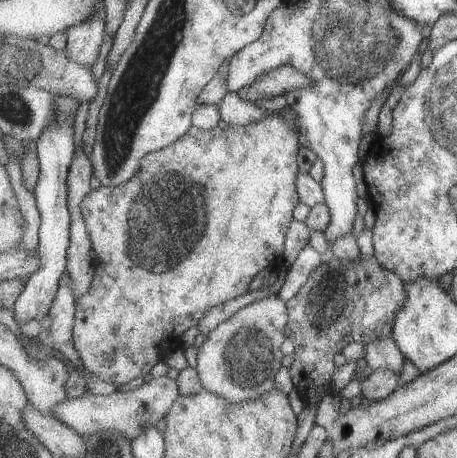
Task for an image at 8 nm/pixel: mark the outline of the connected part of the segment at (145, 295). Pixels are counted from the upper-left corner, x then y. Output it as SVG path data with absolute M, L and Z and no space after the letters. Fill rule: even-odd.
M283 112L269 114L261 122L255 122L249 126L229 125L229 128L217 127L214 131L206 131L193 126L177 142L145 156L137 176L133 176L127 184L112 187L102 186L99 190L92 190L85 196L81 210L83 210L94 251L98 254L100 270L95 273L91 290L76 300L73 344L85 367L92 374L105 382L115 384L117 387L149 374L158 360L162 360L167 351L173 350L170 335L180 338L188 328L197 326L201 317L205 316L205 312L210 308L245 294L249 290L249 284L253 282L253 278L255 279L261 270L265 270L267 266L278 266L283 254L285 254L285 238L287 238L289 226L295 220L293 219L293 210L301 202L297 180L301 173L299 170L299 150L302 146L300 141L298 118L287 120ZM203 192L207 192L207 196L211 192L213 200L205 200L204 204L201 195Z

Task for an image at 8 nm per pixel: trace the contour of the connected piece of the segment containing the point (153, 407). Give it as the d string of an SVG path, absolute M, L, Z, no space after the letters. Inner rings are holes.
M167 375L160 376L145 383L133 391L117 391L115 394L96 395L85 392L80 397L70 398L55 406L57 418L76 430L81 436L91 436L101 430L115 430L125 434L125 438L135 440L141 436L141 429L156 426L157 421L165 419L177 398L179 398L179 383Z

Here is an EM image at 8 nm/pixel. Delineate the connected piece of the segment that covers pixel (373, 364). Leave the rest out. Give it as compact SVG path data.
M394 337L381 338L365 345L366 362L374 370L391 368L400 374L405 364L406 356L401 352Z

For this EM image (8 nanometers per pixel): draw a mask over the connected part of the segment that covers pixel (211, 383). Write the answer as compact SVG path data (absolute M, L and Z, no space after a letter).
M268 296L260 301L256 300L218 324L209 332L209 338L206 341L197 343L197 369L205 390L239 404L239 402L255 400L276 387L276 379L283 366L281 360L285 356L281 352L281 344L287 338L286 326L289 322L287 304L288 302L281 300L279 296Z

